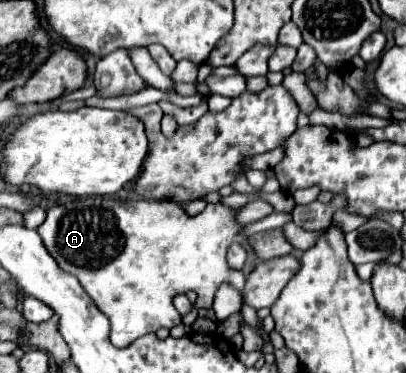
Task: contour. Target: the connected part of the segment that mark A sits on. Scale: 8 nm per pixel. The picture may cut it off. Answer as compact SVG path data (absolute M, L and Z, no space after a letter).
M71 198L49 208L47 220L37 228L39 236L45 240L45 248L57 260L57 264L65 272L77 276L97 308L111 320L111 342L117 348L131 344L143 334L179 324L181 316L173 306L175 294L185 294L187 290L205 290L205 294L209 294L211 308L217 286L227 282L243 296L245 274L243 270L229 268L225 258L229 244L245 242L245 236L239 236L239 230L241 226L235 222L235 210L223 204L207 204L201 214L189 218L175 202L113 198Z

